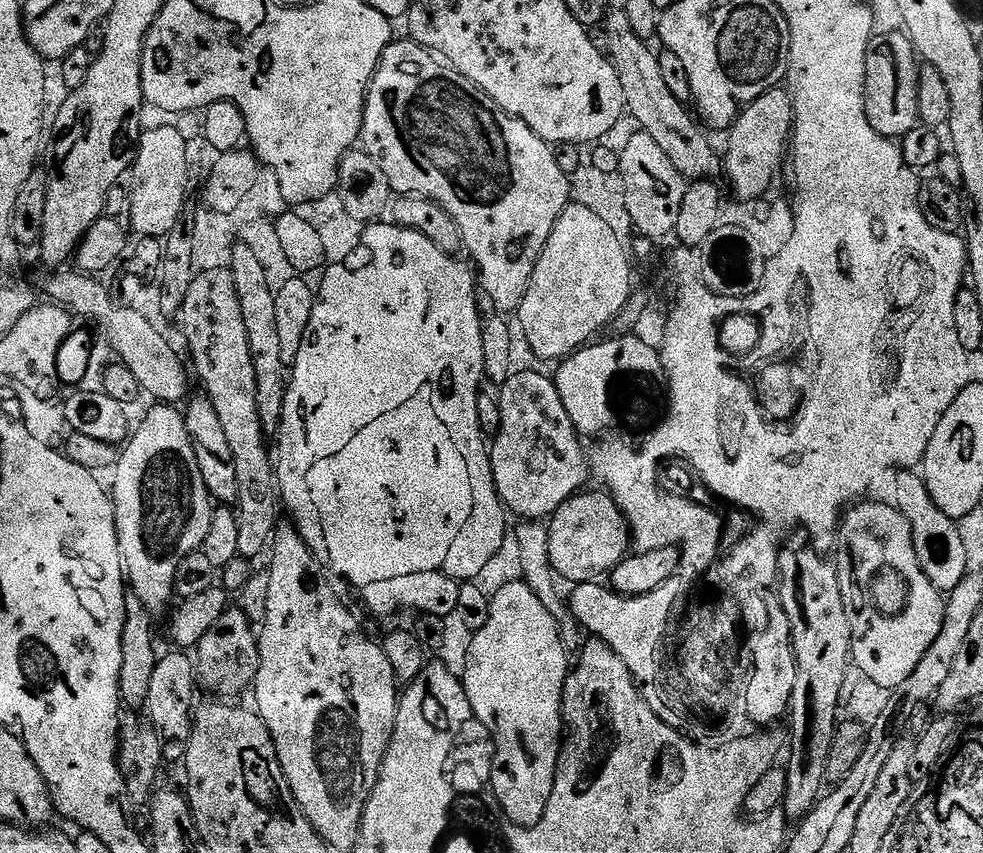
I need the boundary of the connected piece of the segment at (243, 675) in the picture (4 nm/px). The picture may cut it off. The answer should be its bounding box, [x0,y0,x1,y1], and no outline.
[194,606,260,698]

